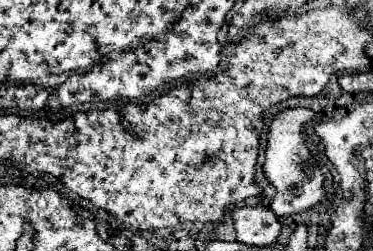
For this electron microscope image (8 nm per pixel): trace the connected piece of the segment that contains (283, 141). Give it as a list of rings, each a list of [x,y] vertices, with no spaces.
[[[284,109],[272,117],[270,129],[268,129],[268,145],[266,145],[266,161],[262,165],[266,179],[270,185],[276,187],[276,195],[270,203],[270,209],[276,213],[276,217],[286,217],[292,213],[300,213],[310,209],[312,205],[326,199],[324,193],[324,177],[306,149],[302,141],[302,125],[308,123],[316,113],[312,109]]]

